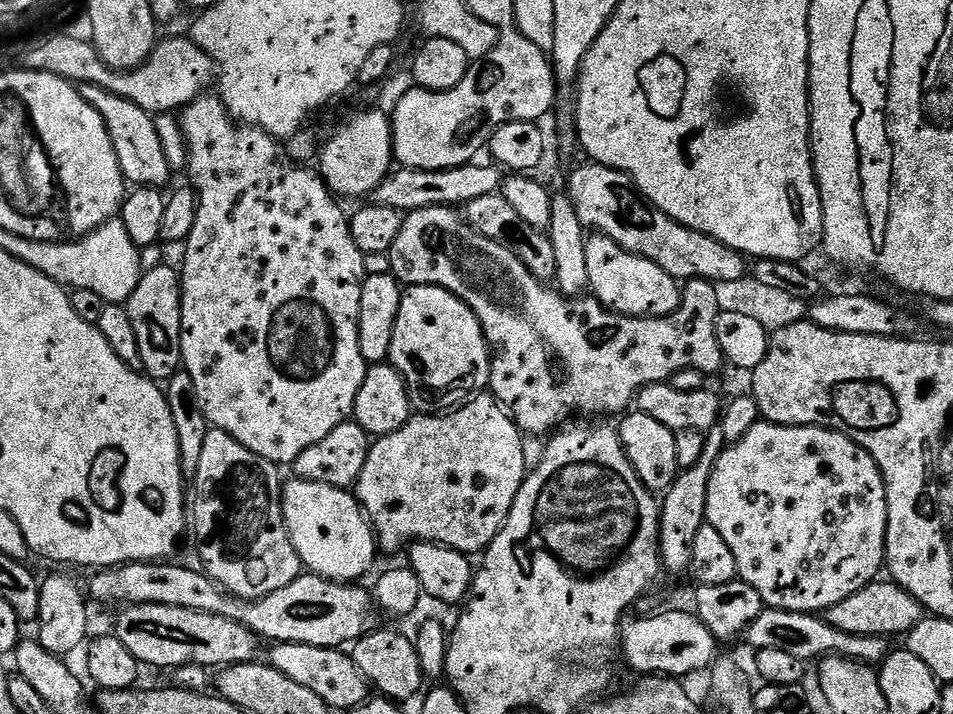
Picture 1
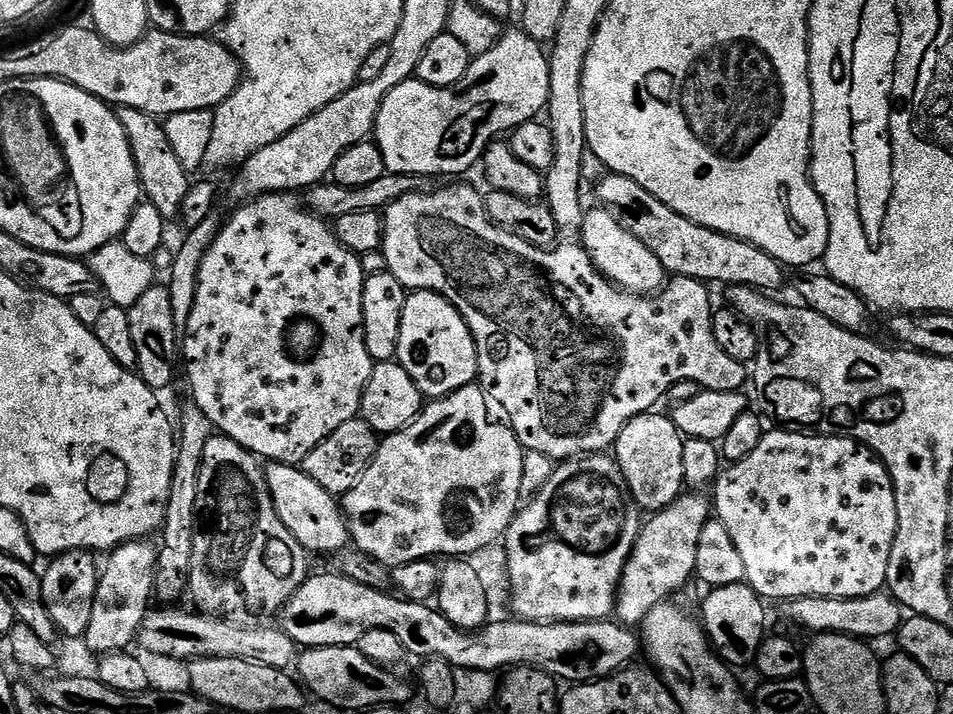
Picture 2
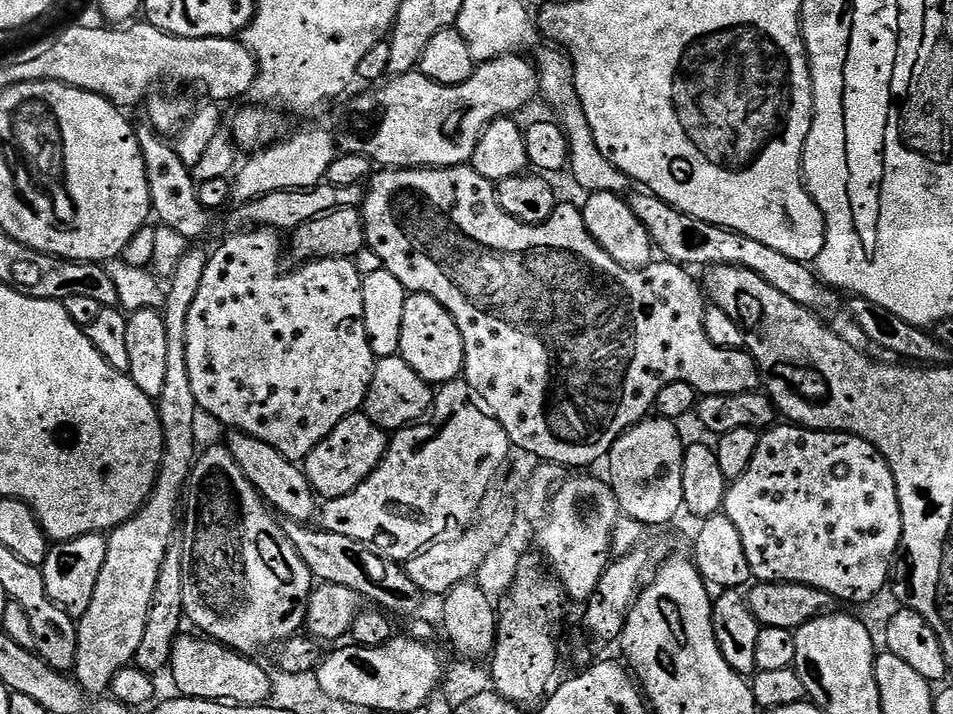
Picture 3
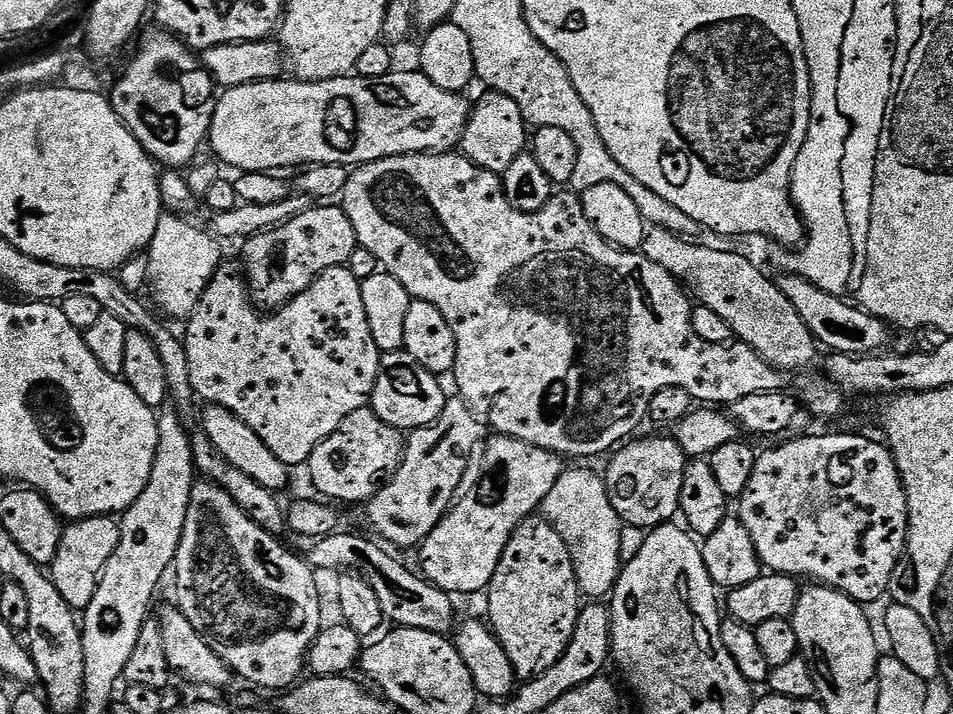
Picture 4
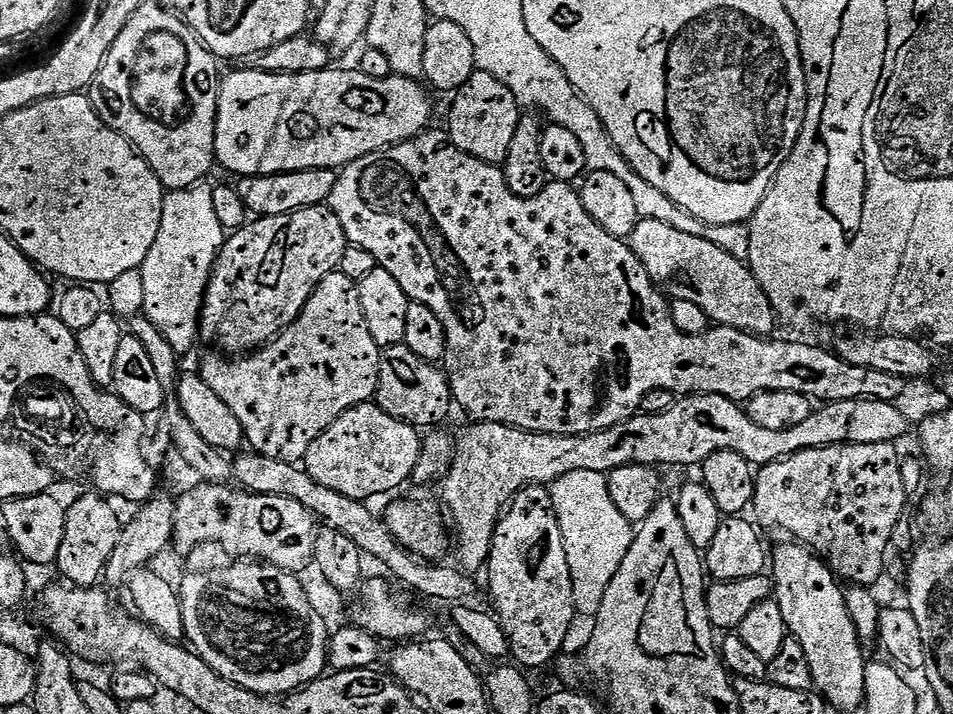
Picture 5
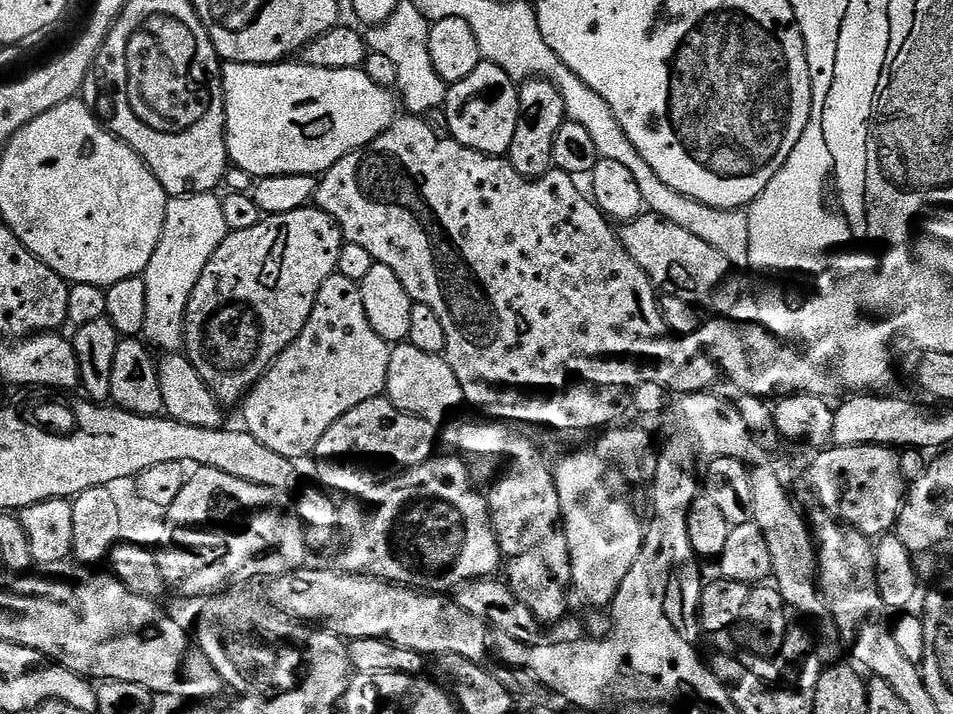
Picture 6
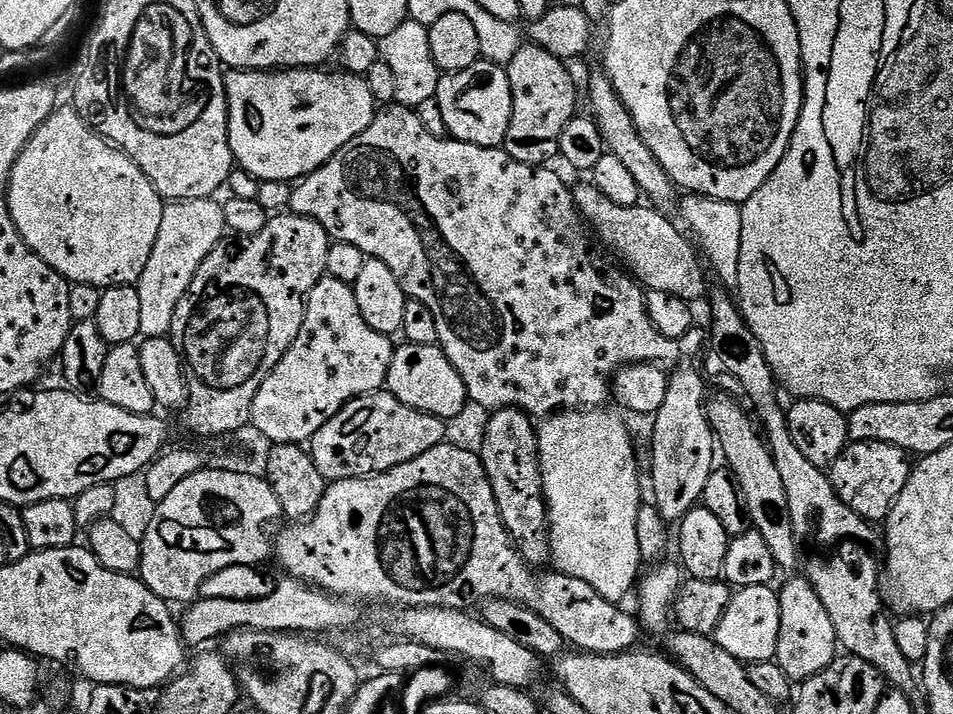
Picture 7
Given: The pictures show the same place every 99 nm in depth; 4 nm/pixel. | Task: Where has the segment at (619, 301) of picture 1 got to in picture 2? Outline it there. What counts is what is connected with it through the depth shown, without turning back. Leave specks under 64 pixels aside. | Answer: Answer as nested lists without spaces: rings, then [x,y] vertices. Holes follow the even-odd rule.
[[[603,206],[595,207],[589,207],[585,211],[578,233],[594,266],[608,281],[625,292],[651,294],[660,291],[666,283],[662,262],[658,262],[658,258],[654,258],[654,254],[650,254],[650,250],[646,250],[646,246],[642,246],[642,242],[634,238],[634,234],[630,234],[630,230],[620,225],[615,214]]]

